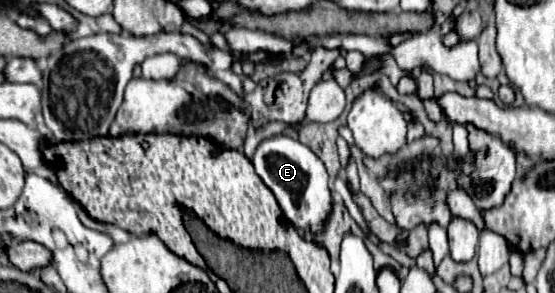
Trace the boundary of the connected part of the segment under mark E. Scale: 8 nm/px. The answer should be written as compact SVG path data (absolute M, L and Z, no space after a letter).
M277 134L263 140L253 156L253 166L257 176L275 194L279 208L287 222L291 222L299 234L311 238L315 232L323 230L323 222L331 212L331 192L327 186L327 172L323 162L299 140Z

